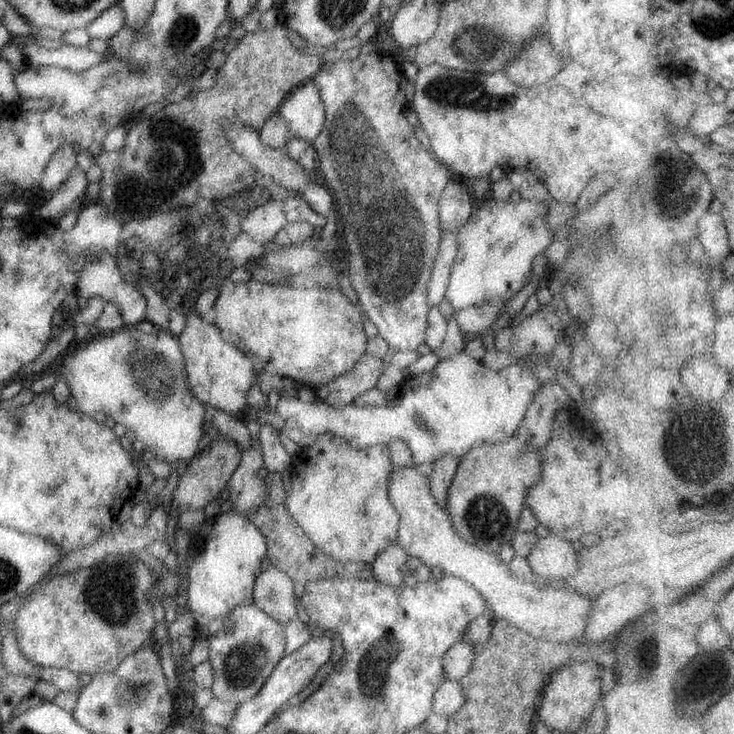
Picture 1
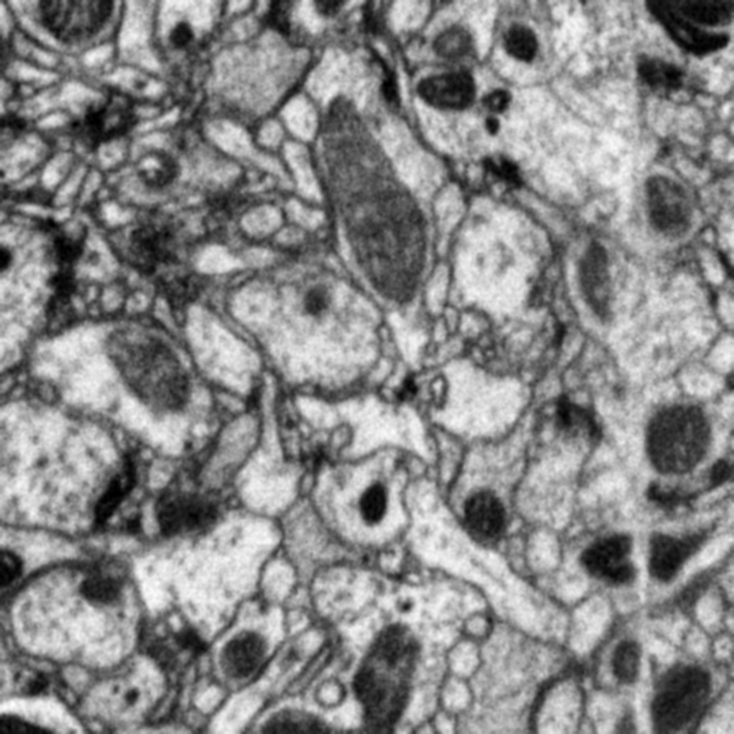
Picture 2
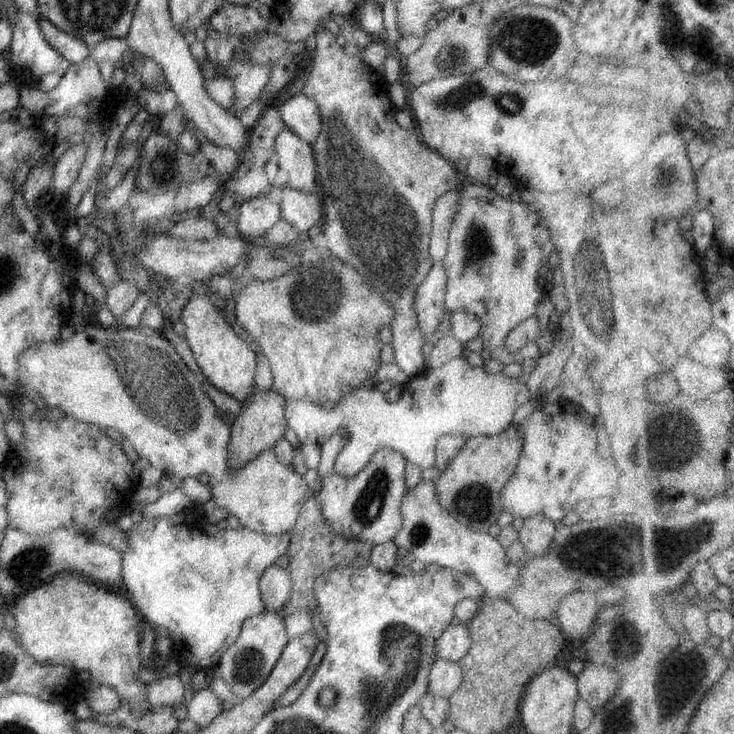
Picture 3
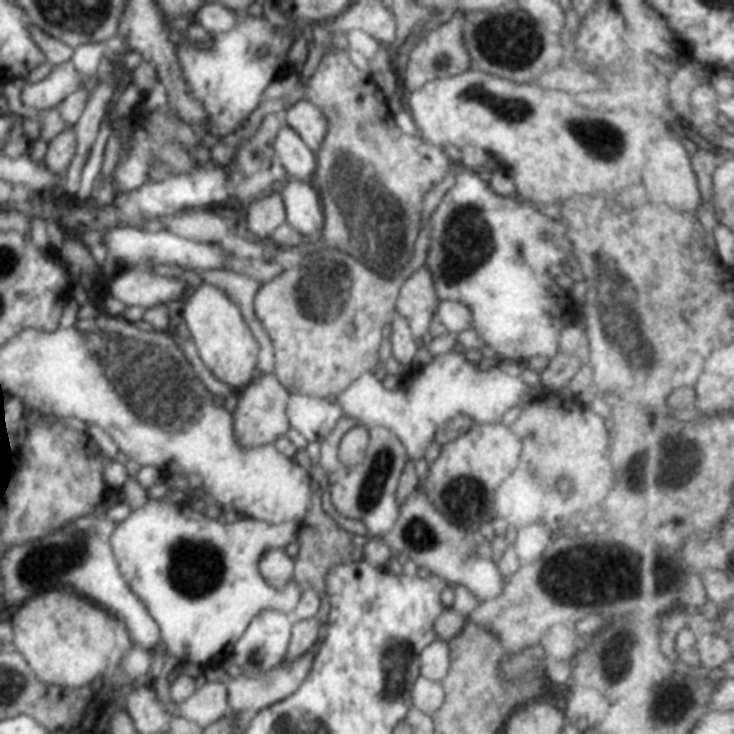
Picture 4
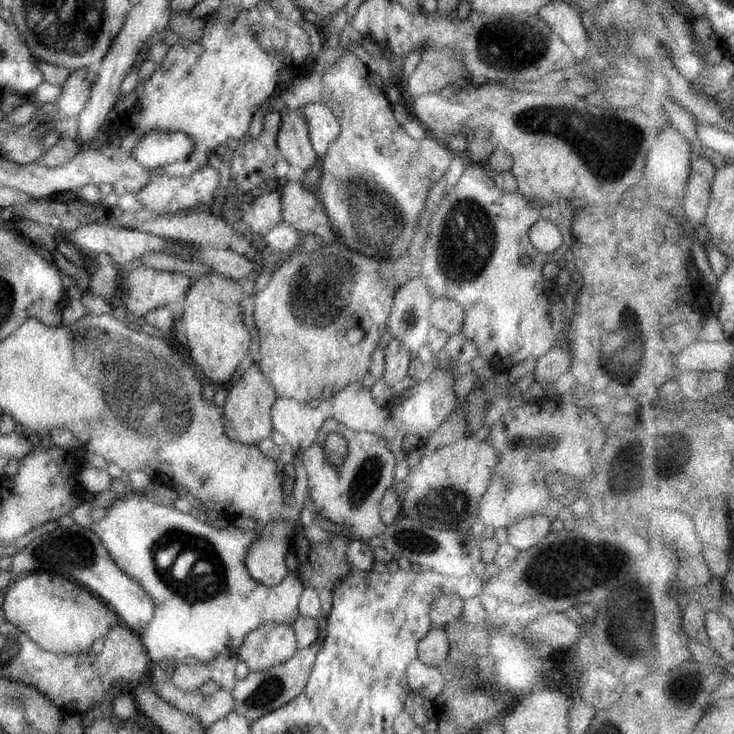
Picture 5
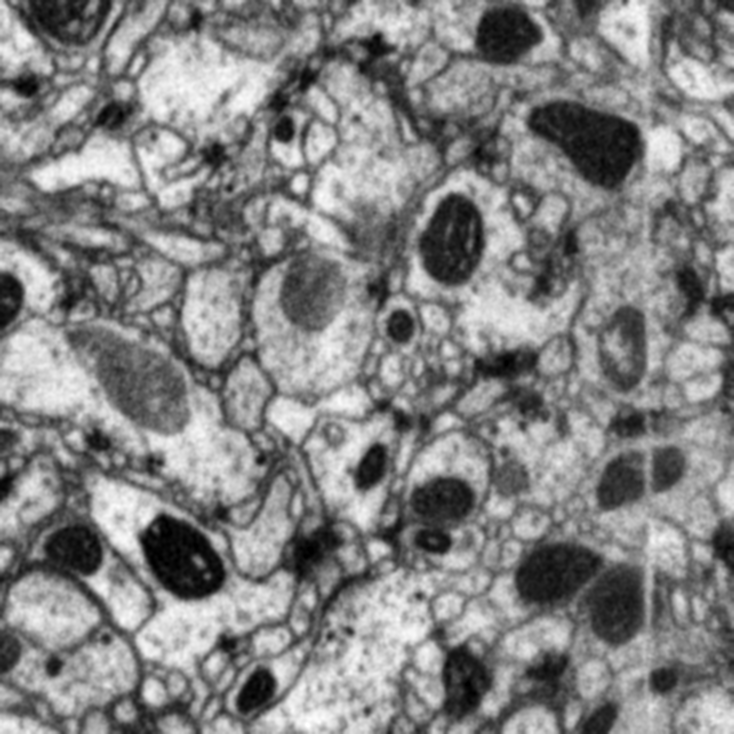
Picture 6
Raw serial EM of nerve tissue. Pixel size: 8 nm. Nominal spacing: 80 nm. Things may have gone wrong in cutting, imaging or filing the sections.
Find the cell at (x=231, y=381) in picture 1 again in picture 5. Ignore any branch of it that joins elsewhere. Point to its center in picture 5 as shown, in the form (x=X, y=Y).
(x=217, y=339)

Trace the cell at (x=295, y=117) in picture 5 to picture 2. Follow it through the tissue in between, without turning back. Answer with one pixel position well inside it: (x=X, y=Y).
(x=297, y=157)

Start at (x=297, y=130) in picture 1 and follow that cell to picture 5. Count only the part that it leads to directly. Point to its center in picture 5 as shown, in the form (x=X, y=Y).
(x=322, y=126)

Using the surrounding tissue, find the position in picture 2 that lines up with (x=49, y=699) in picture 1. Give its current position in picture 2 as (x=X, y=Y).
(x=46, y=691)

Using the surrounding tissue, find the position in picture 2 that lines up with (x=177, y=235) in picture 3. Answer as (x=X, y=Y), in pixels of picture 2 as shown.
(x=176, y=232)

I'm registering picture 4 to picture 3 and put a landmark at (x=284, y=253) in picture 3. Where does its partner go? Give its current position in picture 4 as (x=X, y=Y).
(x=294, y=251)

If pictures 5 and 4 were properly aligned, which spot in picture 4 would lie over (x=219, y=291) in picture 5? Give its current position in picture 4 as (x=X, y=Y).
(x=222, y=292)

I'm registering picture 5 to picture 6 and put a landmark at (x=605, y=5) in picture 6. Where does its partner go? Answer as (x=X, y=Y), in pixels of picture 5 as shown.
(x=610, y=5)

